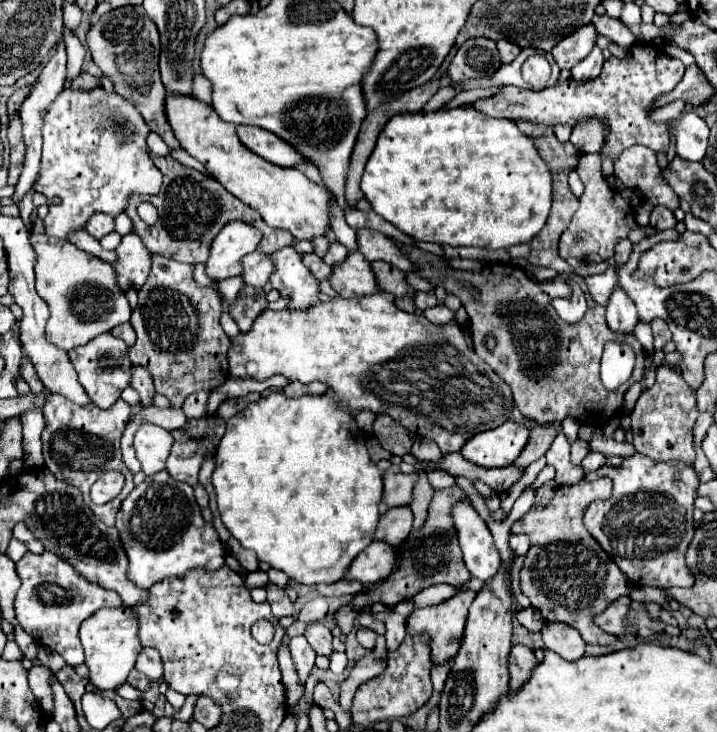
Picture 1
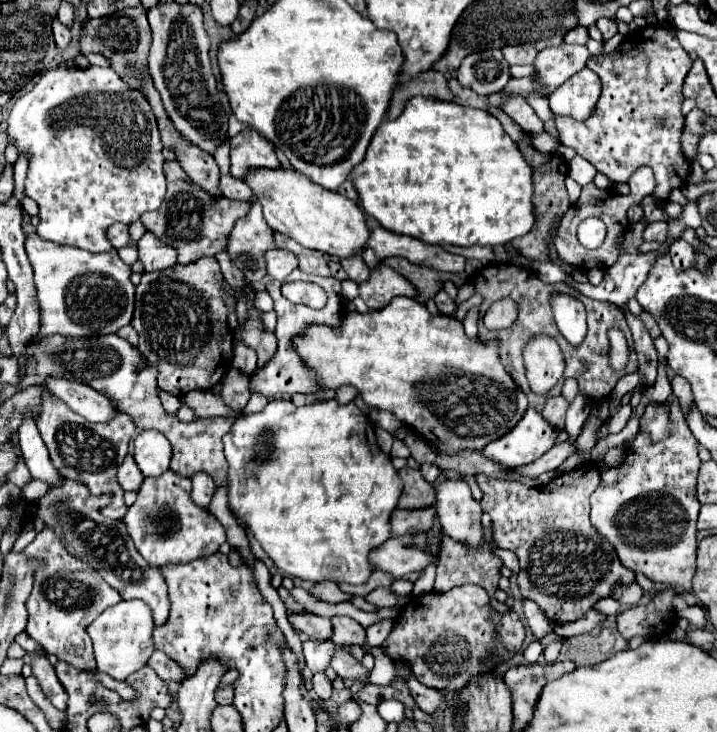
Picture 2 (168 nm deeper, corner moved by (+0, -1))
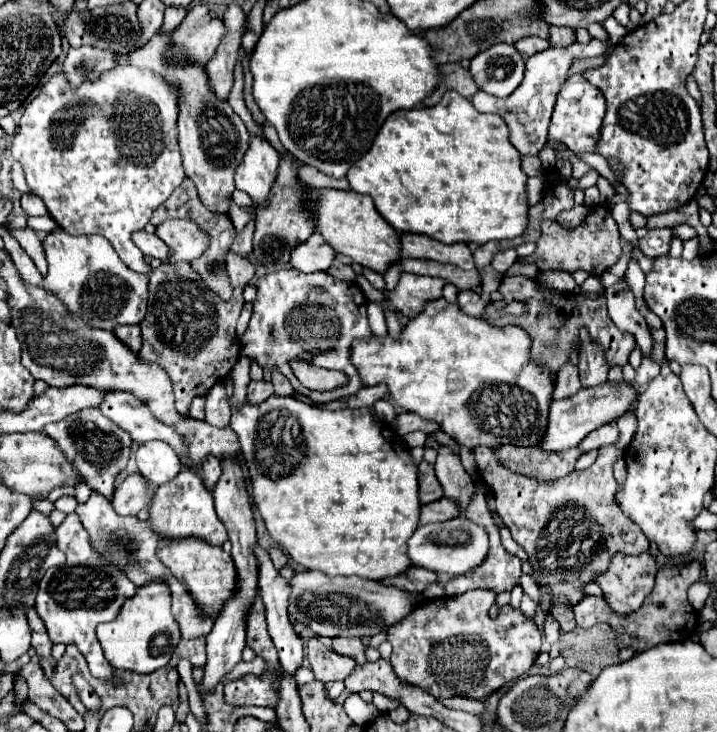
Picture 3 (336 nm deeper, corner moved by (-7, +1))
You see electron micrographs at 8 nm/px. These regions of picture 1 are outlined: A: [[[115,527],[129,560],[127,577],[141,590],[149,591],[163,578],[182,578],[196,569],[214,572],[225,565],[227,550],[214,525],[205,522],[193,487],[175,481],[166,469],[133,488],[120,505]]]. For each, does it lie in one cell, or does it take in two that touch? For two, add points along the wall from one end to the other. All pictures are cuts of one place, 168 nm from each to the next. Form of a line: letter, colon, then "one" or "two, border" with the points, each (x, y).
A: one

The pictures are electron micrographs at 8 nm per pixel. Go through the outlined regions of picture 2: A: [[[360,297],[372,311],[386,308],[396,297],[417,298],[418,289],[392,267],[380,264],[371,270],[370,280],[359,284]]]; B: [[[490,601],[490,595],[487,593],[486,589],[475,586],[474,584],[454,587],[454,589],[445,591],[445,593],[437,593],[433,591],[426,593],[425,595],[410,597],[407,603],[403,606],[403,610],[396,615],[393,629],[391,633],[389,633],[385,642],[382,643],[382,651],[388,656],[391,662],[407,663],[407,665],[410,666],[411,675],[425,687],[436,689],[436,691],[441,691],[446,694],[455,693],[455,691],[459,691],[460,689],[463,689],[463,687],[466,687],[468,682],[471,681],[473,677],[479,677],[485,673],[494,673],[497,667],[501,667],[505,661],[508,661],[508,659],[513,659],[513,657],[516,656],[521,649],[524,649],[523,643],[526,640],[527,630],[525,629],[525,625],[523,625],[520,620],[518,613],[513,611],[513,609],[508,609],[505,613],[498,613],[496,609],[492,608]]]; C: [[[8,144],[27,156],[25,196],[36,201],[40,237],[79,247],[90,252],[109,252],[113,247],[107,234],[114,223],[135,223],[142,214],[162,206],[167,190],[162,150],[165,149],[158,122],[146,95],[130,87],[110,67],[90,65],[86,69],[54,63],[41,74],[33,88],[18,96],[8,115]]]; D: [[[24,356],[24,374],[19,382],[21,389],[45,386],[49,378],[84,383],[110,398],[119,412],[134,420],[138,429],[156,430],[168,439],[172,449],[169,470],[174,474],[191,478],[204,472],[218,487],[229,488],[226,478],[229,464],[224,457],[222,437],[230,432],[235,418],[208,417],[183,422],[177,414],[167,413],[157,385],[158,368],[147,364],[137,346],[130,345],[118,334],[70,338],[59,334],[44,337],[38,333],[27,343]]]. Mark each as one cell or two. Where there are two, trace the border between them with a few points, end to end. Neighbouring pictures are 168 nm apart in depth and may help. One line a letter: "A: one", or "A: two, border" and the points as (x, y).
A: one
B: one
C: one
D: one

